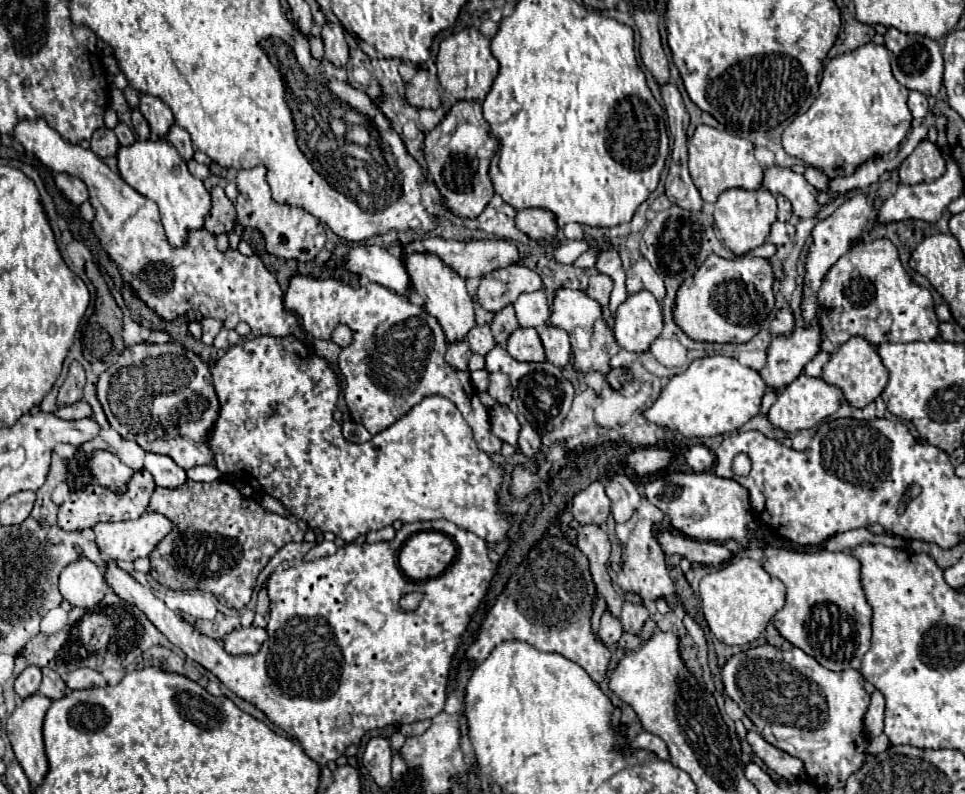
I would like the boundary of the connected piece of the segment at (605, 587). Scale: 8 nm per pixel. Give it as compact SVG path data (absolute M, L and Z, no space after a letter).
M569 521L569 527L573 527L577 531L577 547L587 555L589 563L591 563L591 573L593 573L593 581L597 585L597 591L605 597L607 601L607 609L613 617L619 619L621 615L621 605L623 599L615 593L613 585L611 585L611 577L609 577L609 555L611 555L611 543L607 539L607 535L601 531L599 525L591 523L591 525L581 525L579 521Z

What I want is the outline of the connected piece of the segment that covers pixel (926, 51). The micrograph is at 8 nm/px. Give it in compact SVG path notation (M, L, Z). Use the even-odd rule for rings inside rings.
M891 27L885 33L885 47L893 51L893 75L895 79L905 85L907 89L917 89L923 95L937 95L941 89L941 77L943 77L943 57L941 57L941 47L937 41L923 37L923 35L909 35L901 33L899 29Z

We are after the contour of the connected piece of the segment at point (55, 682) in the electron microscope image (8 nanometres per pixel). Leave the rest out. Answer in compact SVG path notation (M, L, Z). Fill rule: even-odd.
M43 669L43 681L41 681L41 687L39 687L39 695L43 697L49 697L51 701L55 699L61 699L65 697L65 683L63 679L53 671L53 669Z

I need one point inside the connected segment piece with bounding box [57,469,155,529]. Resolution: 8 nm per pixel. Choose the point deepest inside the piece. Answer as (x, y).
(93, 503)

